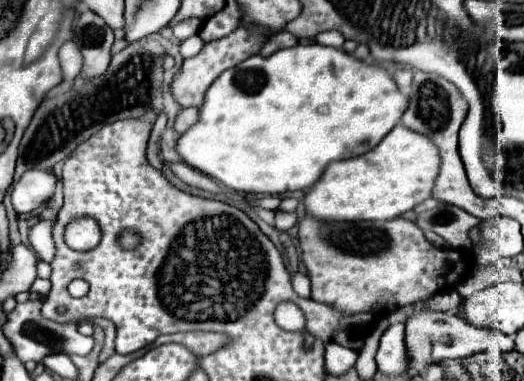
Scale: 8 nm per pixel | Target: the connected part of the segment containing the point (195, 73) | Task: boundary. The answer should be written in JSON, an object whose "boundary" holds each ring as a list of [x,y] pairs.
{"boundary":[[[238,28],[234,30],[230,36],[226,38],[220,38],[220,40],[214,40],[214,42],[208,42],[200,54],[196,54],[194,58],[188,58],[184,60],[182,64],[182,70],[176,74],[174,82],[172,82],[172,94],[174,98],[180,102],[182,108],[188,108],[188,106],[200,106],[202,104],[202,98],[204,98],[204,92],[208,90],[208,86],[218,78],[220,72],[224,72],[226,68],[234,68],[236,64],[240,64],[242,60],[254,56],[260,52],[262,44],[266,42],[268,38],[266,36],[258,36],[258,34],[250,34],[246,32],[244,28]]]}

